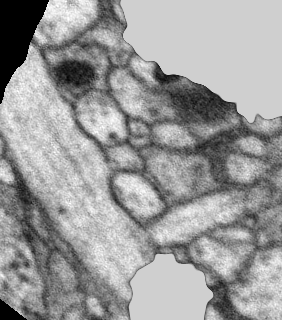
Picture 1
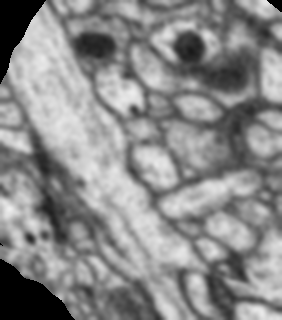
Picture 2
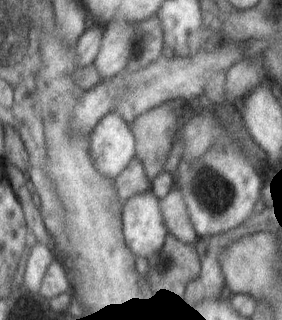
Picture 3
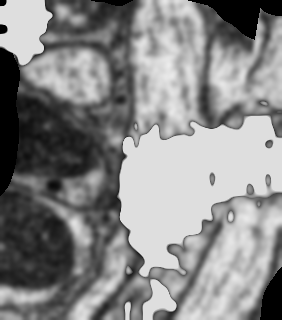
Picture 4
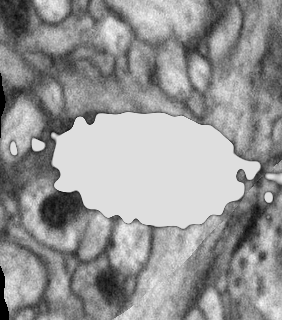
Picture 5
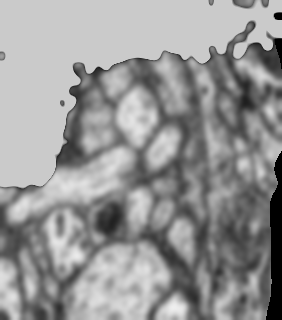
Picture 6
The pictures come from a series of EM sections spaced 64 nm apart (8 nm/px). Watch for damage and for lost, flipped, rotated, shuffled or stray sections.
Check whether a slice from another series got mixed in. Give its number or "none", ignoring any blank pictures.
4

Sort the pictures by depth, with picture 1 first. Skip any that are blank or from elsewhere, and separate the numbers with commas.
1, 2, 5, 3, 6

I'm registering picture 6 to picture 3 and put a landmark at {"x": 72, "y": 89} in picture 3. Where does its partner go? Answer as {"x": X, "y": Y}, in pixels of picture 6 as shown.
{"x": 176, "y": 173}

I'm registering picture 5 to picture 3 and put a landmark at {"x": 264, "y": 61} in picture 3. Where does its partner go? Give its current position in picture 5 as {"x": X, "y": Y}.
{"x": 24, "y": 73}

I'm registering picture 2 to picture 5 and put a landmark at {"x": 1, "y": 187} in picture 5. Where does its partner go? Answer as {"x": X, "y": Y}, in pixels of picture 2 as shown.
{"x": 241, "y": 23}

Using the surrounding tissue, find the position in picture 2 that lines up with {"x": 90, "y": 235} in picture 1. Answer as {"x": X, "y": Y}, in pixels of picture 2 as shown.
{"x": 108, "y": 208}

